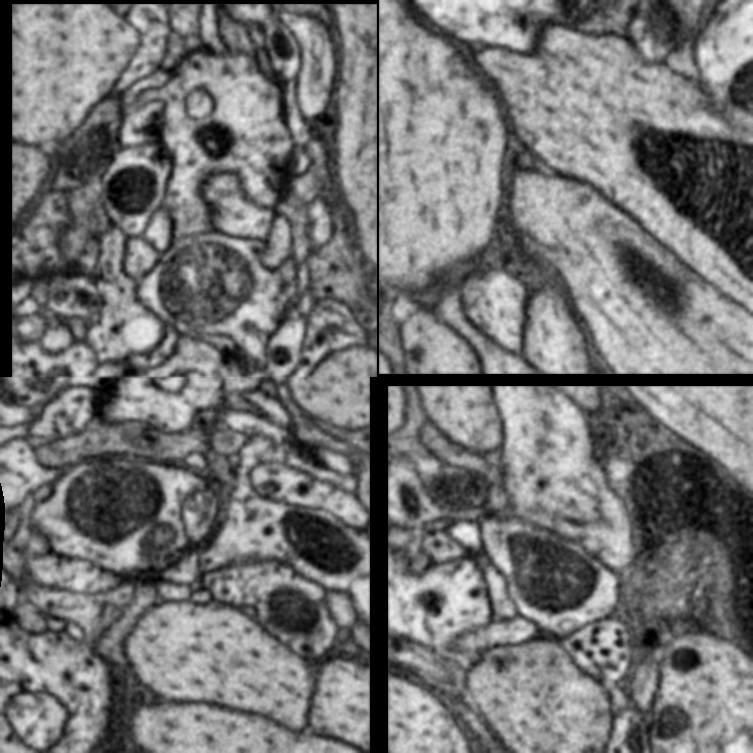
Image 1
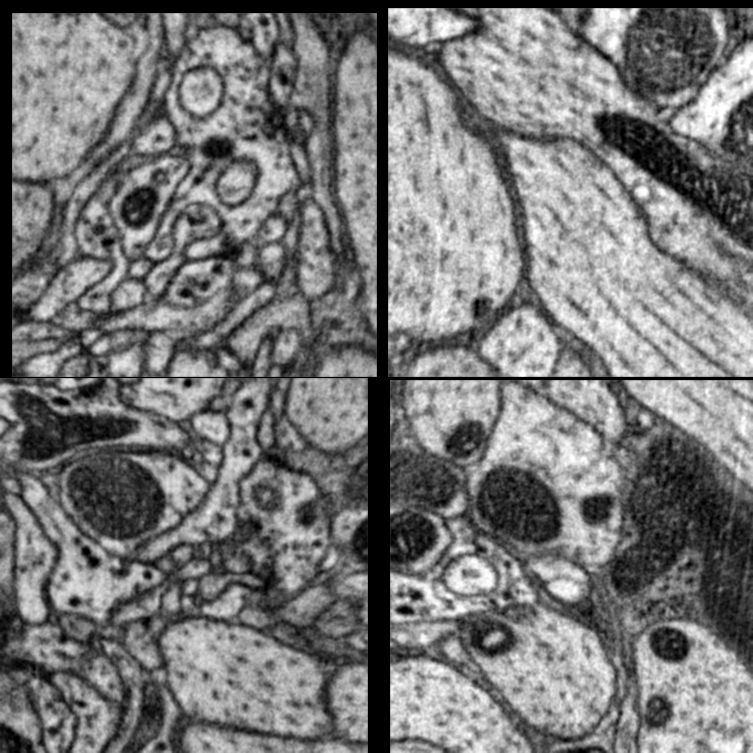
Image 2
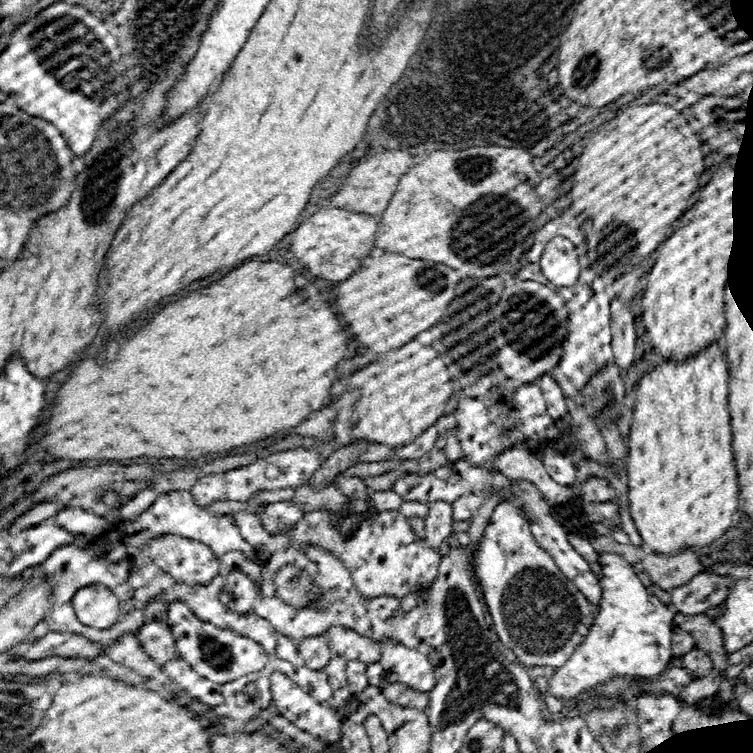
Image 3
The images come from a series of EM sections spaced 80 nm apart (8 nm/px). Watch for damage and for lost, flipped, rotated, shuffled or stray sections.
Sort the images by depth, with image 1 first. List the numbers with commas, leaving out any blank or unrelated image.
1, 2, 3

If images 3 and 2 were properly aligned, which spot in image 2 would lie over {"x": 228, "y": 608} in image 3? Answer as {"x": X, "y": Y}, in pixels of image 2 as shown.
{"x": 186, "y": 216}

